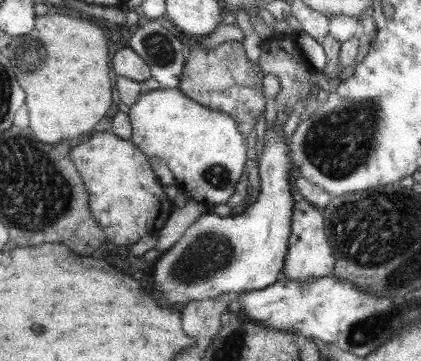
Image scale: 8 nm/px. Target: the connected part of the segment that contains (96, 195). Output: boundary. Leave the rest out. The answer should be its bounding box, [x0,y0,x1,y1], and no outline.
[71,130,172,246]

